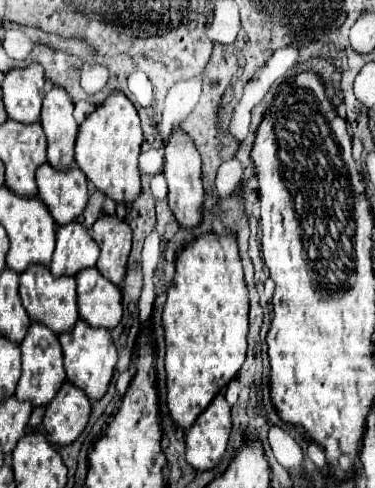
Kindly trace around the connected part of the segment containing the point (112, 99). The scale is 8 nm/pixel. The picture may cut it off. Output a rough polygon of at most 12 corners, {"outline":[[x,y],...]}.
{"outline":[[109,95],[81,123],[75,163],[97,191],[141,193],[143,133],[133,103]]}

